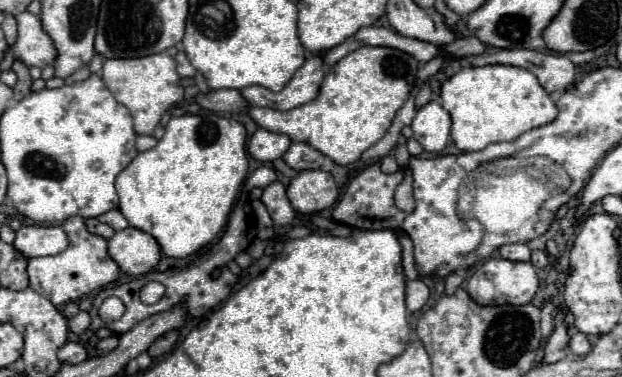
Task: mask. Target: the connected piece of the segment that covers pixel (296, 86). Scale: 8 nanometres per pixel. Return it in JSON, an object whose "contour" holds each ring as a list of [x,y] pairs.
{"contour":[[[312,54],[302,68],[296,70],[292,80],[280,90],[272,92],[264,86],[248,86],[242,88],[240,94],[250,106],[266,106],[274,110],[292,110],[302,106],[318,96],[318,86],[324,78],[324,62],[318,54]]]}

